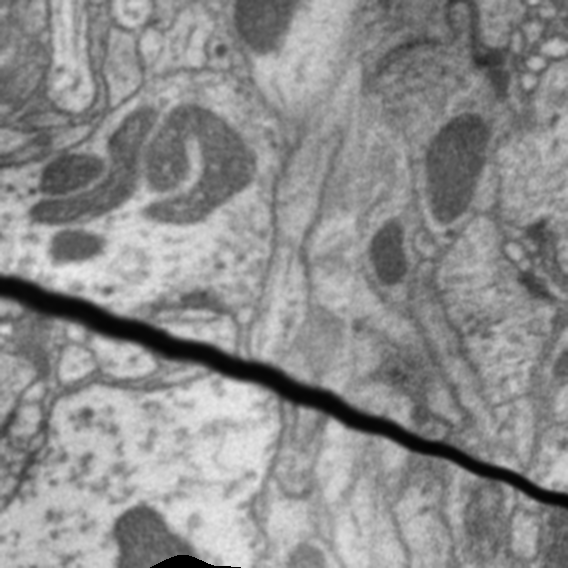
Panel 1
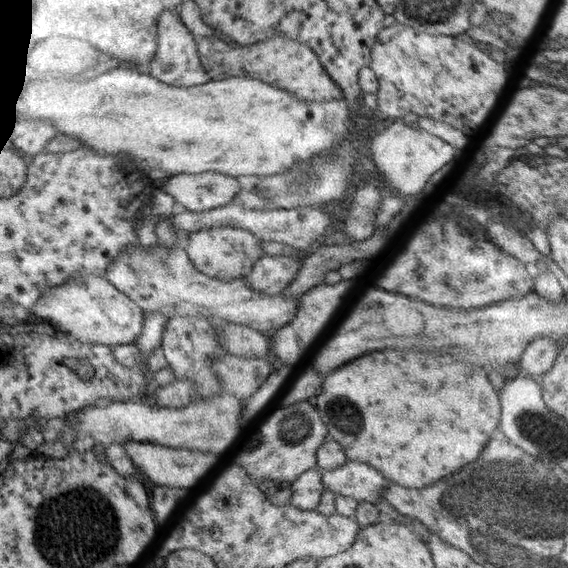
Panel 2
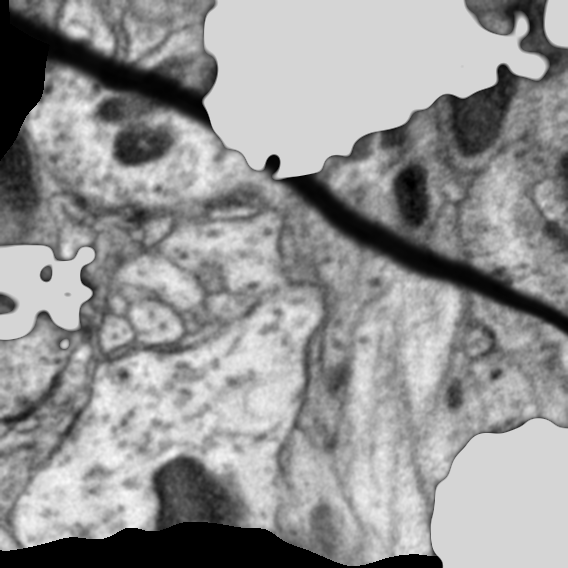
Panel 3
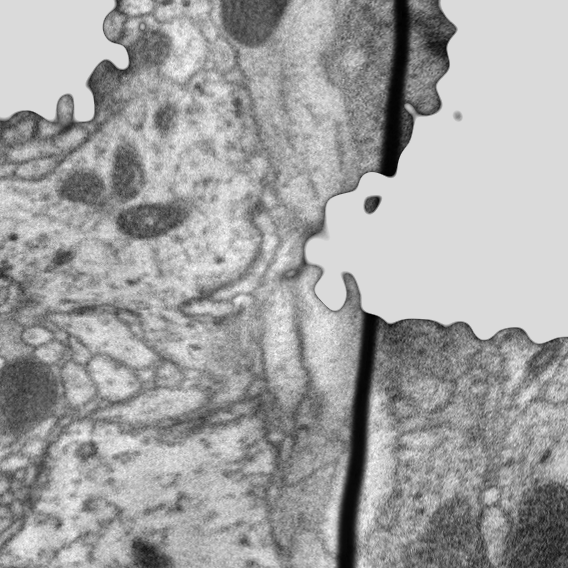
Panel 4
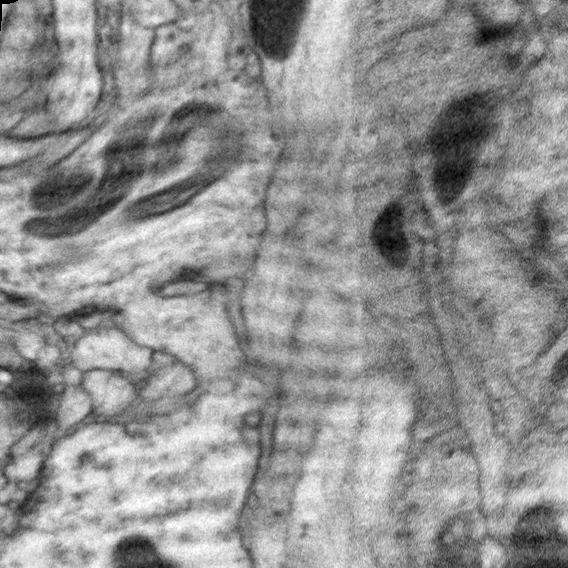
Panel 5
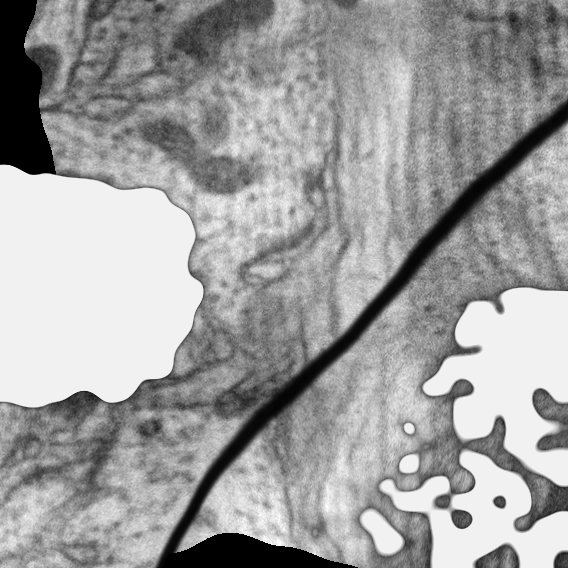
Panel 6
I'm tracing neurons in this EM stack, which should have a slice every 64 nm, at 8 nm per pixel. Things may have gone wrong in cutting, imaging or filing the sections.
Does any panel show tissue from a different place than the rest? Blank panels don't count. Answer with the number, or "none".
2

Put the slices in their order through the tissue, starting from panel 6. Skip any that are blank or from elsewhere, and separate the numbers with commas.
6, 4, 5, 1, 3

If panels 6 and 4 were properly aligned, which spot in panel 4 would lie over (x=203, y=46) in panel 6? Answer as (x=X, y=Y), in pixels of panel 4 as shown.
(x=110, y=96)

